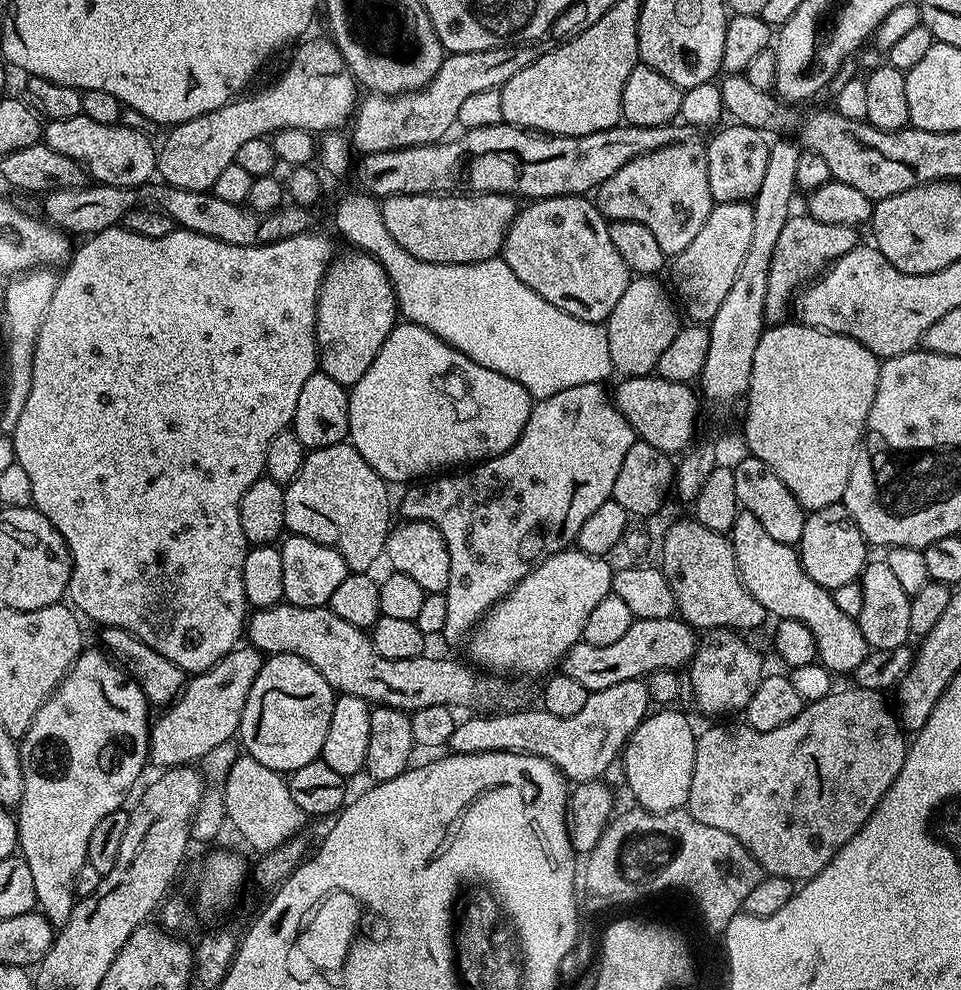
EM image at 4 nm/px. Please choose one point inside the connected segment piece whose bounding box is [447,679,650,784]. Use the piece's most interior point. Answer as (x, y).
(582, 747)

